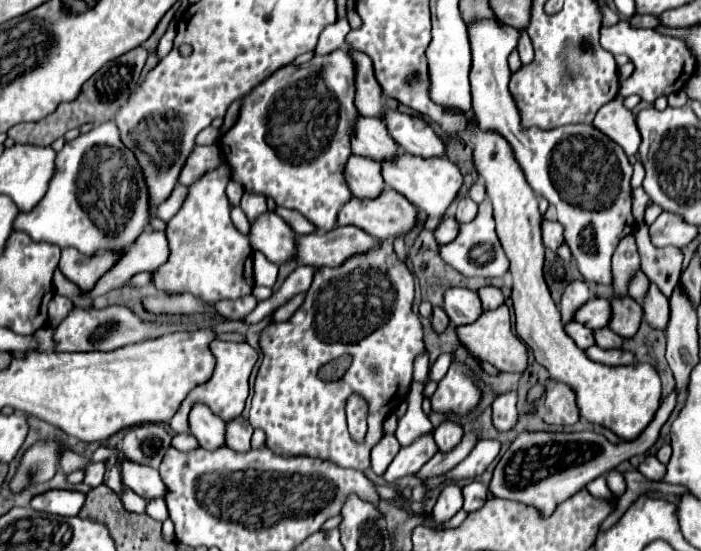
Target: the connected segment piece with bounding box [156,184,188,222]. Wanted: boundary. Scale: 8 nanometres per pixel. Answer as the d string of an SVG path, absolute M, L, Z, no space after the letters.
M178 184L176 188L174 188L174 192L172 192L172 196L164 202L164 204L160 204L160 210L156 210L156 216L160 218L160 220L164 220L164 222L170 222L170 218L178 212L178 208L184 204L184 200L186 200L186 188L182 186L182 184Z

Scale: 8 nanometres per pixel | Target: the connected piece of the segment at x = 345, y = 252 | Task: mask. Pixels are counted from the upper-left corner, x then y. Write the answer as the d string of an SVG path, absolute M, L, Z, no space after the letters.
M338 226L330 232L314 232L300 236L300 264L314 268L340 266L356 254L366 254L378 246L370 234L356 226Z

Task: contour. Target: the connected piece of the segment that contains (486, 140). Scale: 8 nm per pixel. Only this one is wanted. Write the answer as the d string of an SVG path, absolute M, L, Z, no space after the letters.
M470 120L464 136L472 142L472 160L480 178L486 182L488 198L494 206L496 234L510 260L510 274L514 278L512 300L516 314L516 334L528 348L532 348L536 362L546 366L550 380L568 384L576 392L580 416L592 424L612 430L622 440L636 440L652 422L660 408L660 376L650 364L604 366L588 360L576 348L574 340L564 332L558 306L554 304L548 284L544 280L544 244L542 244L542 214L538 200L526 182L524 170L516 162L514 150L504 136L494 130L482 130L478 120Z

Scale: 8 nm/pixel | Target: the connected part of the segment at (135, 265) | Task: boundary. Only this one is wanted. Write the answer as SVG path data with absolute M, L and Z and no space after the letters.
M144 230L132 248L120 258L120 262L108 272L92 290L94 298L100 294L106 294L108 290L124 286L132 274L138 274L142 270L154 272L158 270L164 260L168 260L170 248L168 248L168 238L164 232L158 230Z

